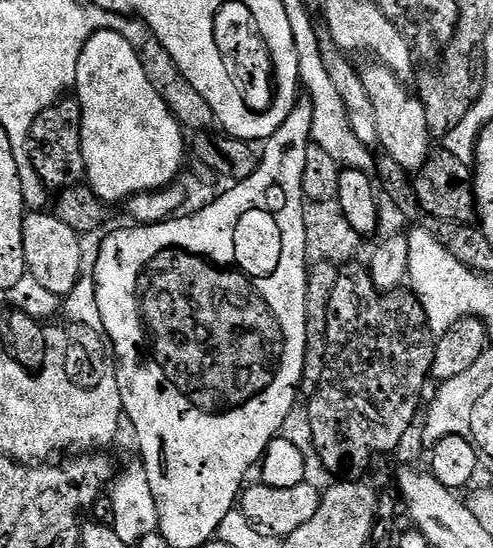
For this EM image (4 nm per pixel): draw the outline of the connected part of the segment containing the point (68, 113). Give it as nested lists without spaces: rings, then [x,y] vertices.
[[[62,98],[57,103],[47,106],[37,115],[31,133],[29,149],[31,172],[38,176],[42,185],[53,190],[73,188],[85,180],[85,163],[83,162],[83,146],[81,145],[81,104],[75,98]]]

